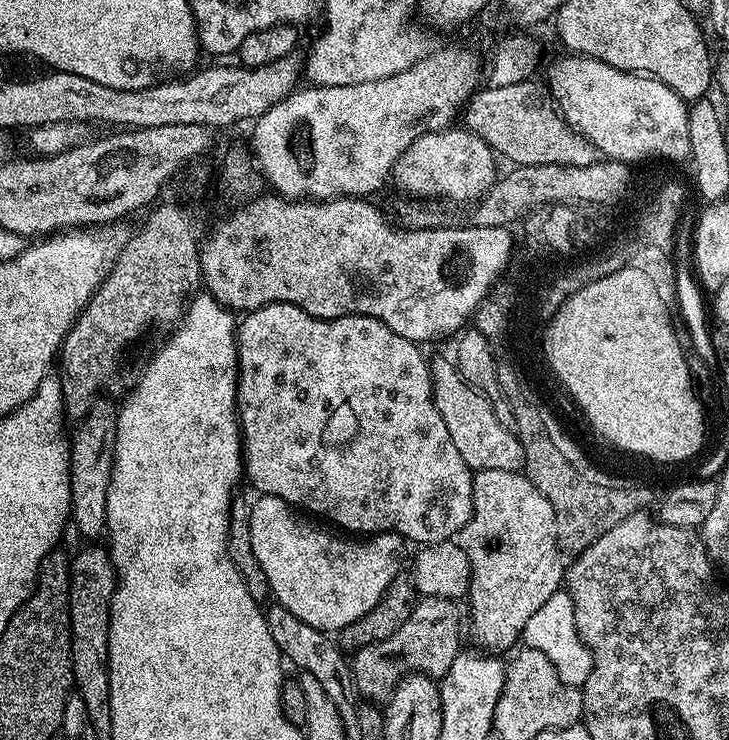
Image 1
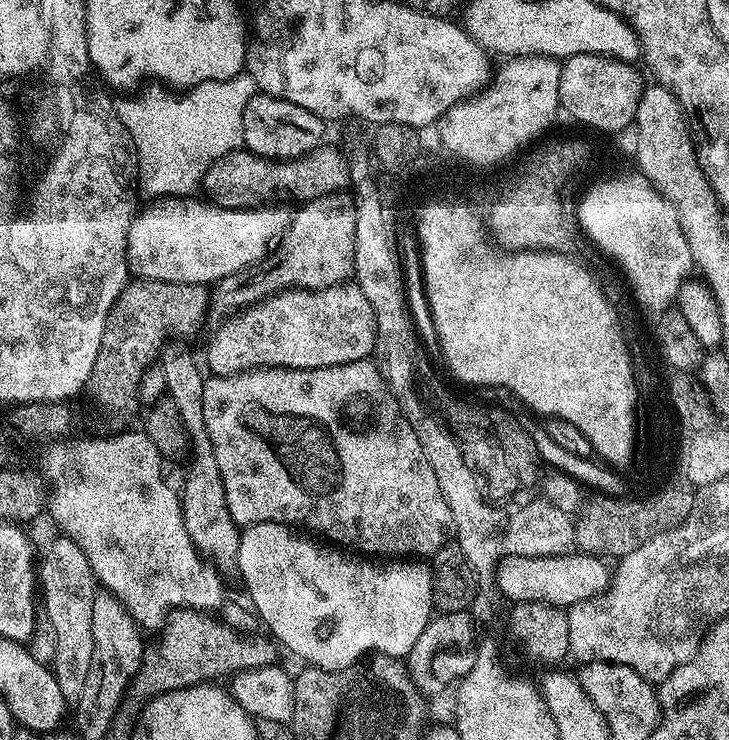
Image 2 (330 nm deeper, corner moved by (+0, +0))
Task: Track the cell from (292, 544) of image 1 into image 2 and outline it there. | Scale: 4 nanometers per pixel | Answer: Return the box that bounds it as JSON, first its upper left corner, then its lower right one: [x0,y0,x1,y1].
[236,522,434,670]

